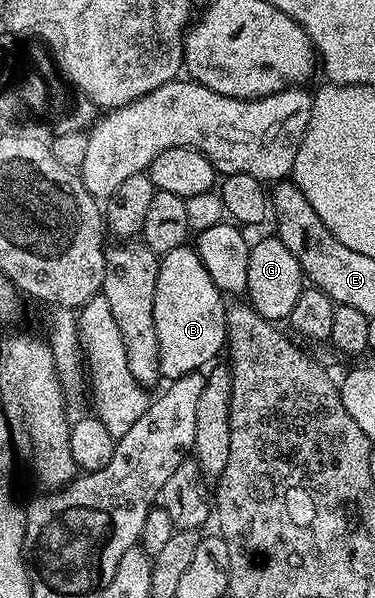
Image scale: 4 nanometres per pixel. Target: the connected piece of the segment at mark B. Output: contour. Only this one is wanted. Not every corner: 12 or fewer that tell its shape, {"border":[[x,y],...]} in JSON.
{"border":[[194,246],[161,256],[159,374],[196,374],[224,350],[228,304]]}

